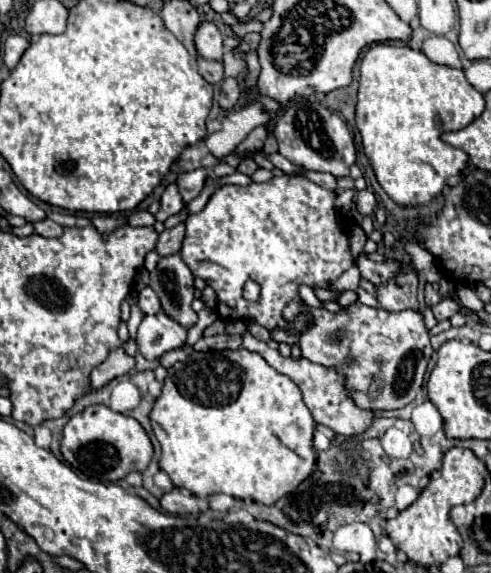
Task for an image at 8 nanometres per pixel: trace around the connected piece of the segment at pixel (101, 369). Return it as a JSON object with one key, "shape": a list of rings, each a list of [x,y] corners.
{"shape":[[[124,348],[112,350],[112,352],[108,354],[108,358],[106,358],[100,366],[96,366],[96,368],[92,370],[92,374],[90,374],[92,386],[94,386],[96,390],[102,388],[102,386],[108,384],[110,380],[114,380],[114,378],[118,378],[118,376],[124,376],[124,374],[128,374],[130,370],[134,370],[134,364],[136,364],[136,360],[134,360],[132,356],[128,356],[128,354],[124,352]]]}

